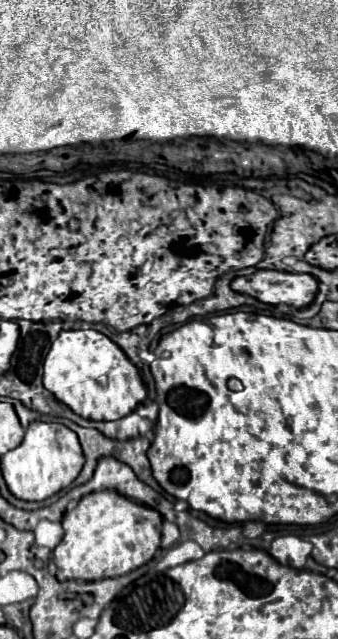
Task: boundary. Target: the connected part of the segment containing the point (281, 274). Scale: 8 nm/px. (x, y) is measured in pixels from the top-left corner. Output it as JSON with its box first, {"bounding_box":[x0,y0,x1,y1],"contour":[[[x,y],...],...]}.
{"bounding_box":[231,270,319,308],"contour":[[[255,270],[251,276],[237,276],[231,288],[249,294],[265,304],[289,304],[305,308],[313,302],[319,282],[311,274],[295,274],[285,270]]]}

